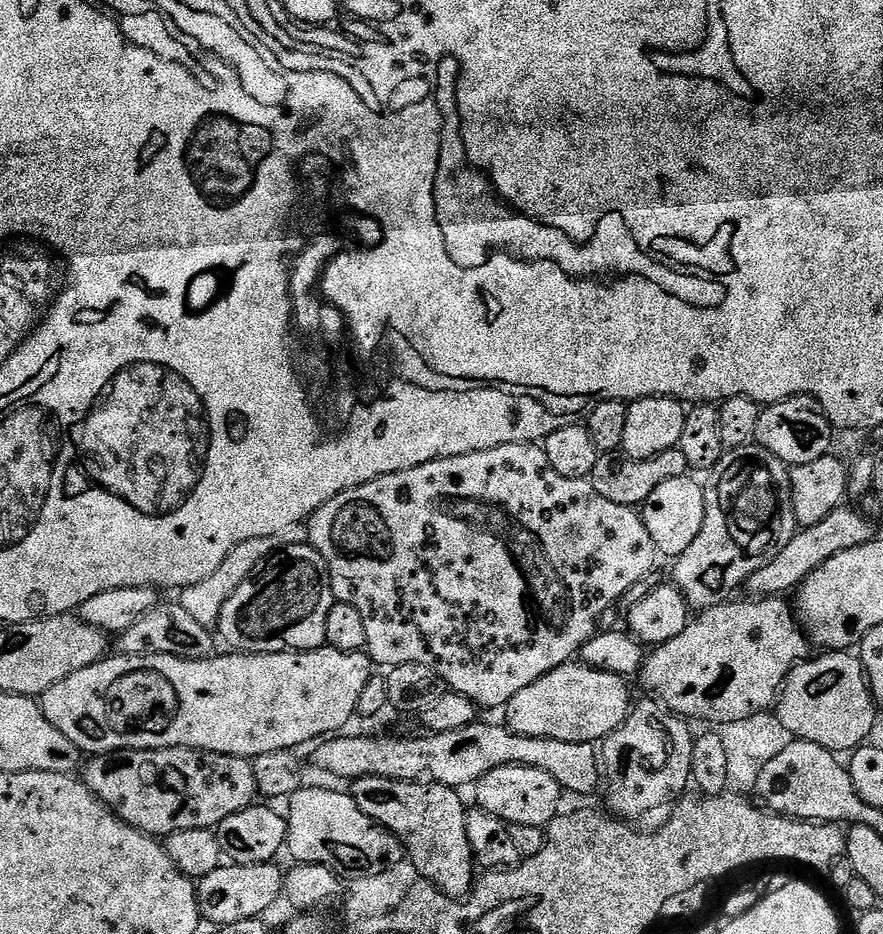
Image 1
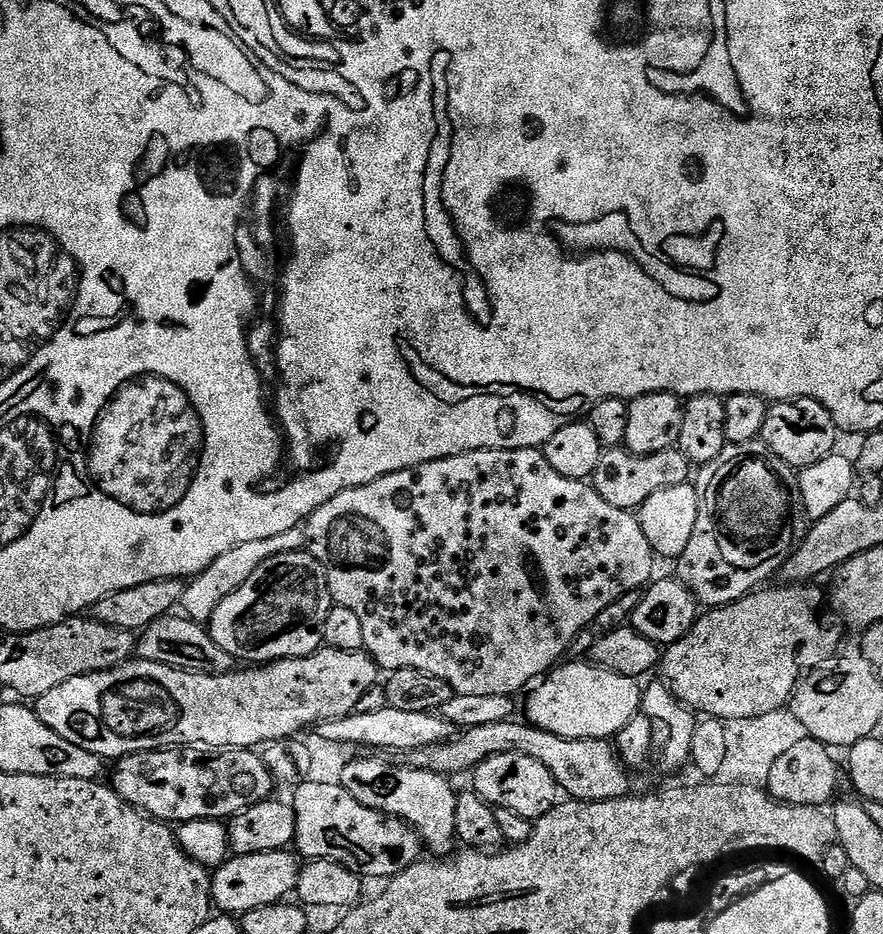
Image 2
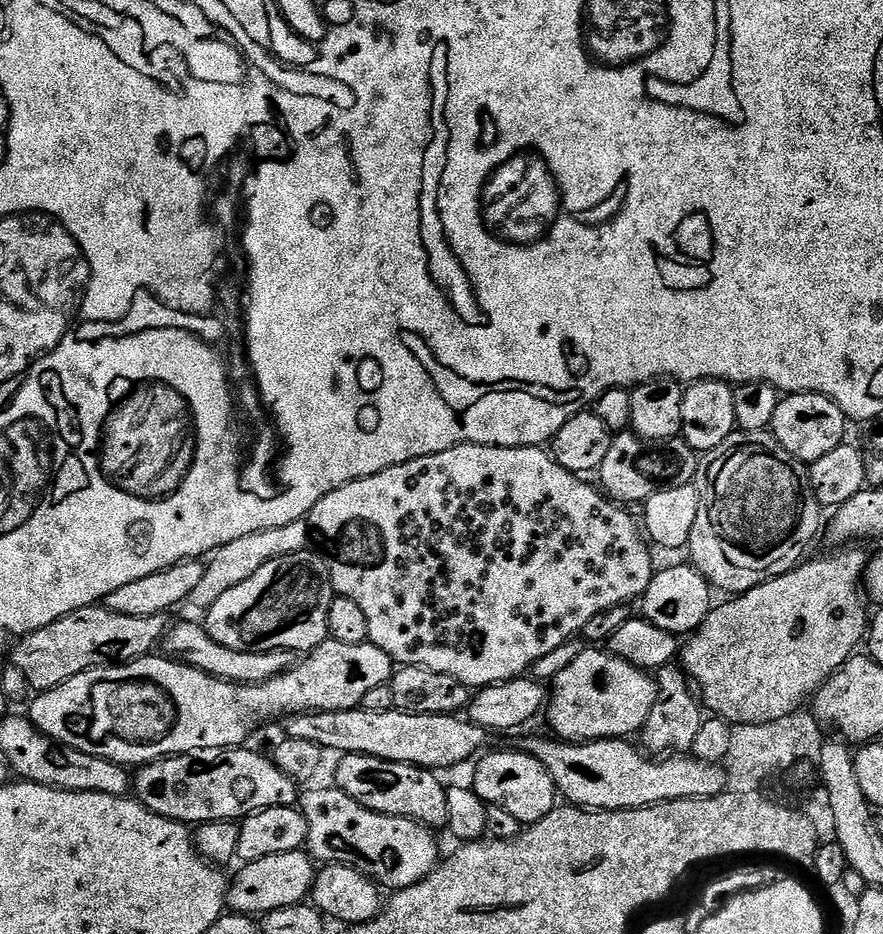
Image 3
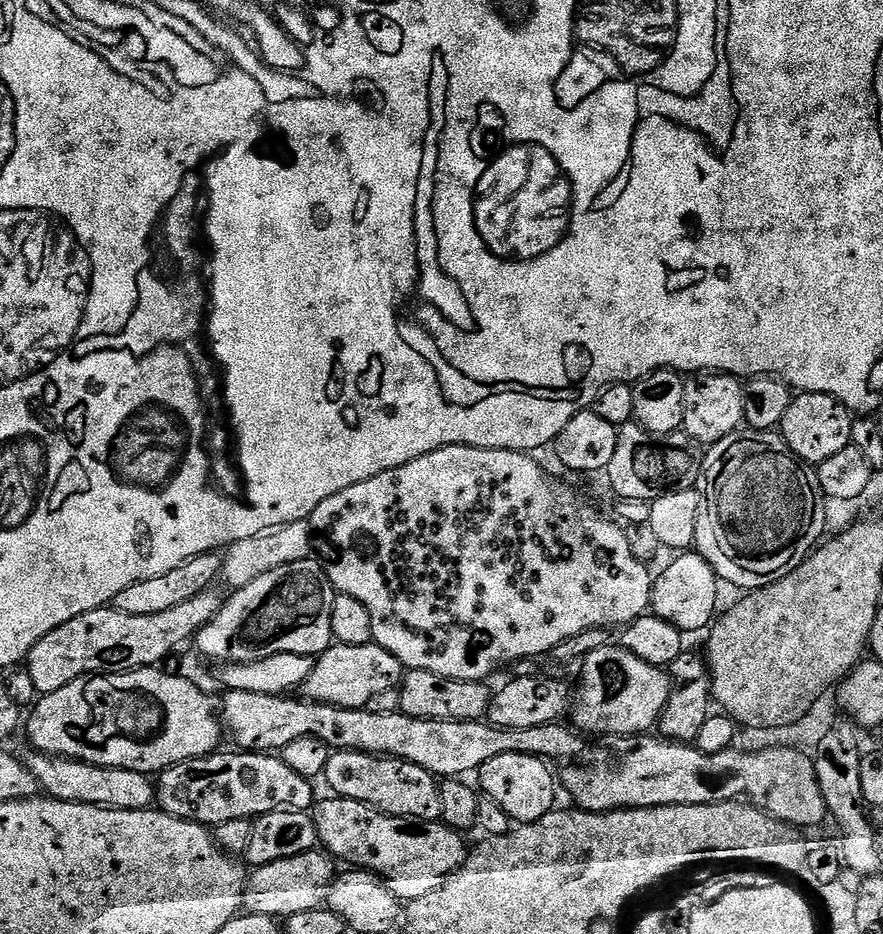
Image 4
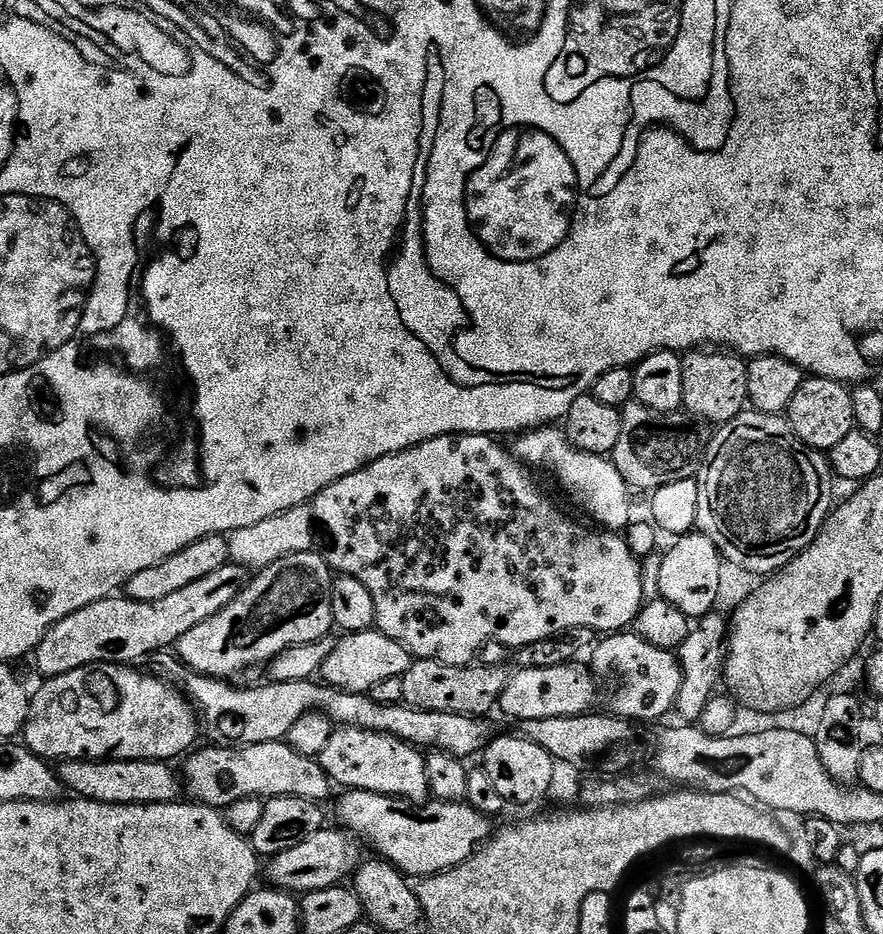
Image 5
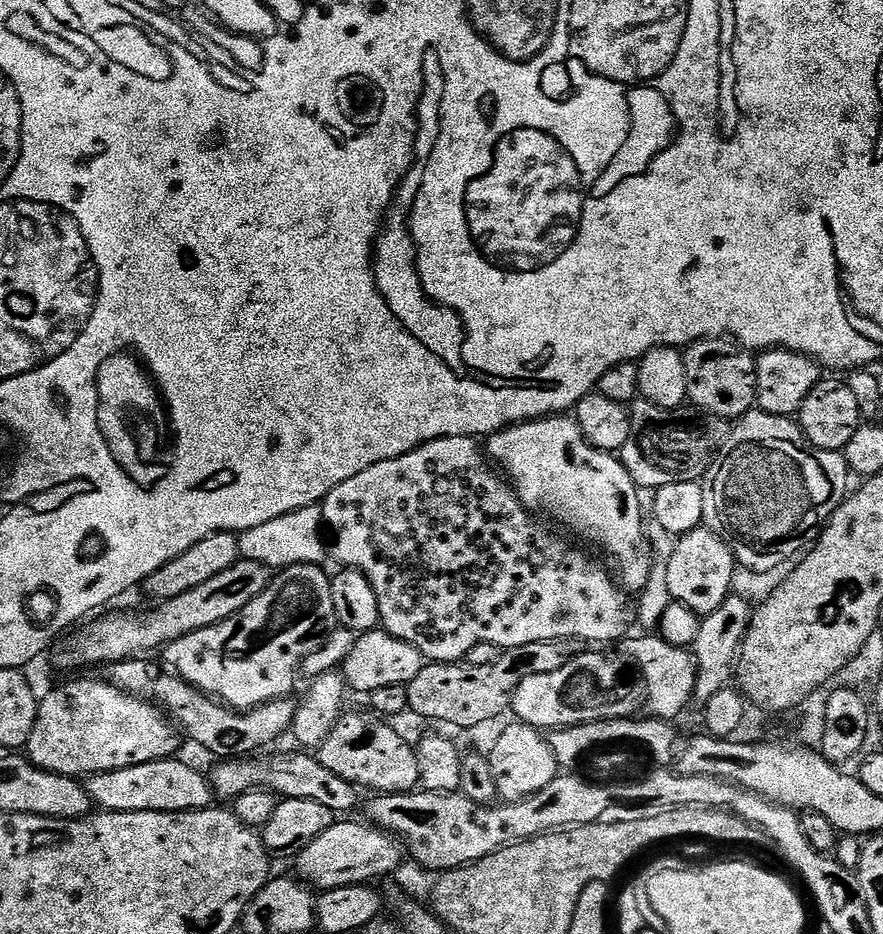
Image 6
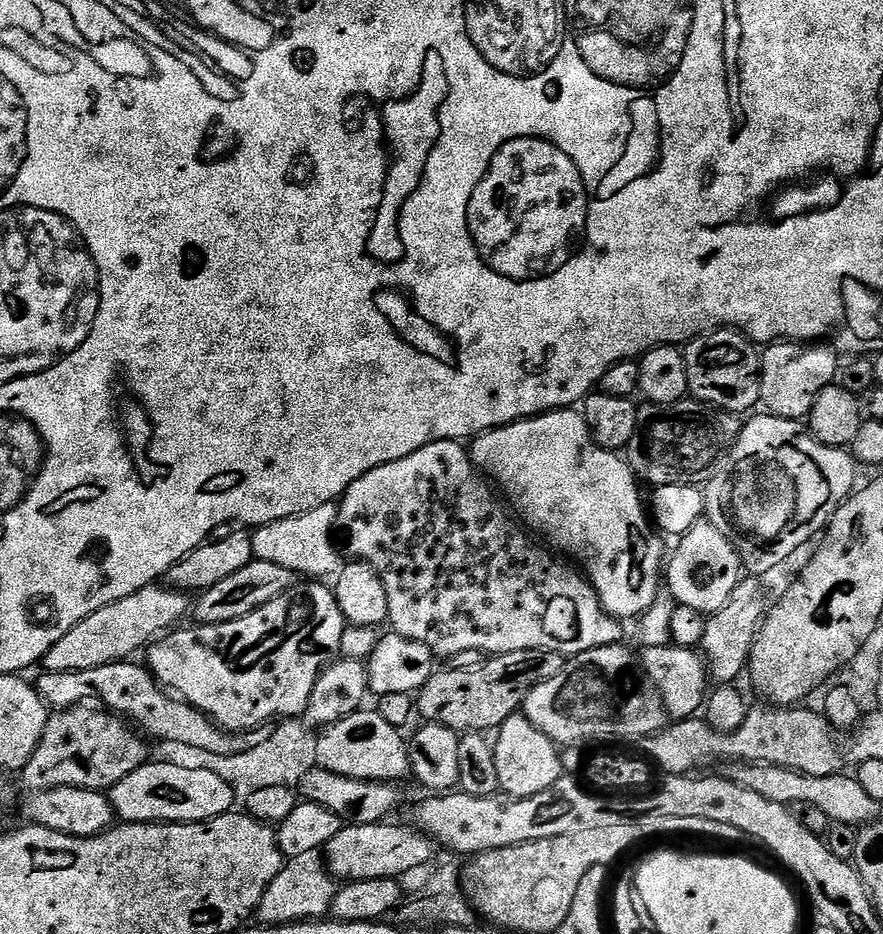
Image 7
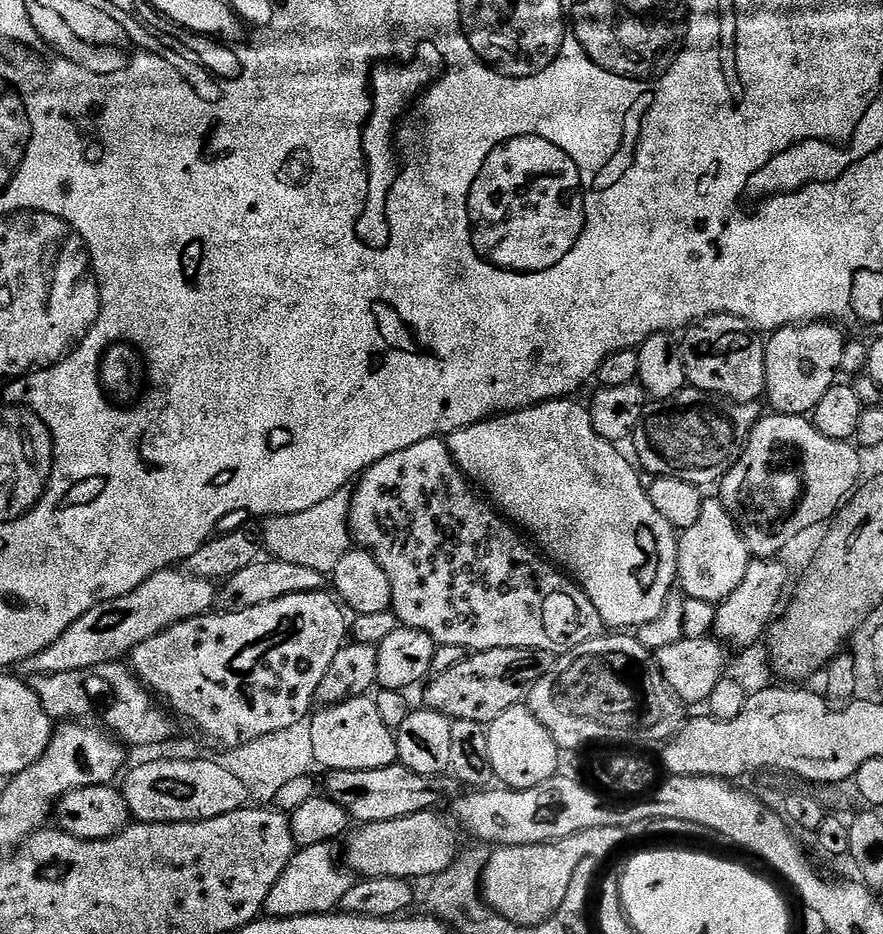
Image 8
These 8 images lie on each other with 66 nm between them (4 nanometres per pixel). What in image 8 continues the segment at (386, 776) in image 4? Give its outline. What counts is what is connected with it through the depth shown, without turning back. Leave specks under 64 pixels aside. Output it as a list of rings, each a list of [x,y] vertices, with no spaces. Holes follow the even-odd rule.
[[[371,695],[349,696],[341,704],[329,704],[319,710],[321,712],[317,711],[310,720],[311,745],[315,763],[321,764],[324,770],[382,770],[397,763],[393,729],[382,722],[378,706]]]

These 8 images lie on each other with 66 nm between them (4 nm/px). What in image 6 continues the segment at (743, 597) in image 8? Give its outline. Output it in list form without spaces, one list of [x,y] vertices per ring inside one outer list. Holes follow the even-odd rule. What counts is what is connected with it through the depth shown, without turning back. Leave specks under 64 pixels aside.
[[[729,594],[718,610],[707,613],[700,621],[698,638],[692,643],[691,653],[696,658],[696,694],[697,705],[703,706],[718,694],[718,690],[733,683],[738,668],[740,648],[744,645],[744,635],[752,625],[753,605],[748,605],[737,594]]]

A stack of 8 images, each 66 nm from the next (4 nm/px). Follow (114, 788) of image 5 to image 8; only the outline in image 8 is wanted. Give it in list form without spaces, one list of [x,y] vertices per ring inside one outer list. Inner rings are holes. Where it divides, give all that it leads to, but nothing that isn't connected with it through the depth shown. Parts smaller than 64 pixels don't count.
[[[197,758],[184,761],[160,761],[138,766],[128,772],[122,791],[131,819],[141,824],[184,824],[187,820],[209,820],[245,807],[250,788],[238,780],[221,762]]]

